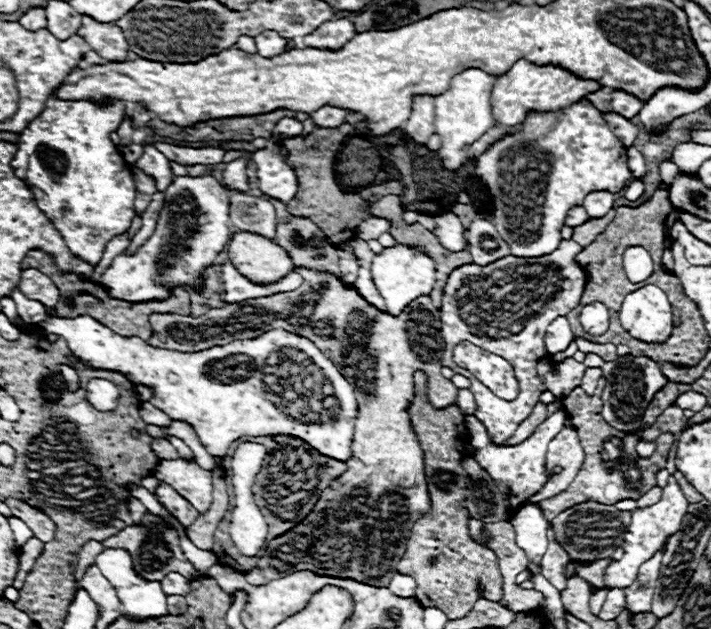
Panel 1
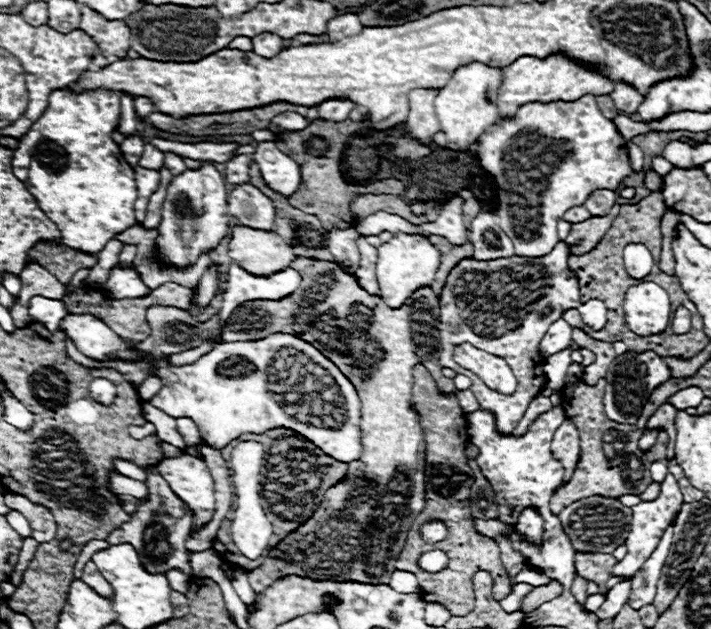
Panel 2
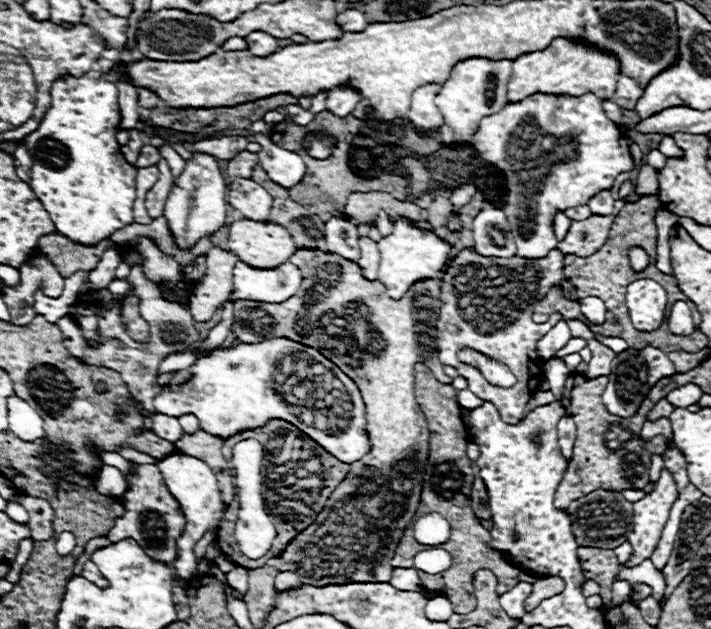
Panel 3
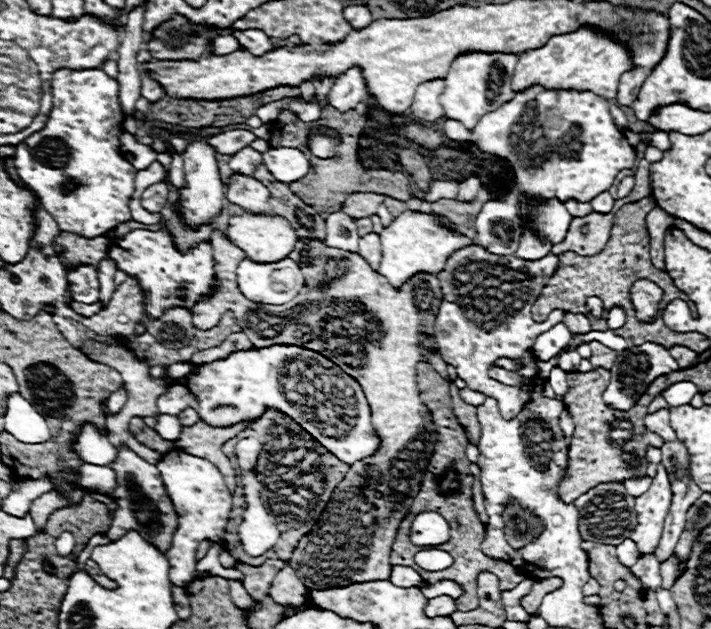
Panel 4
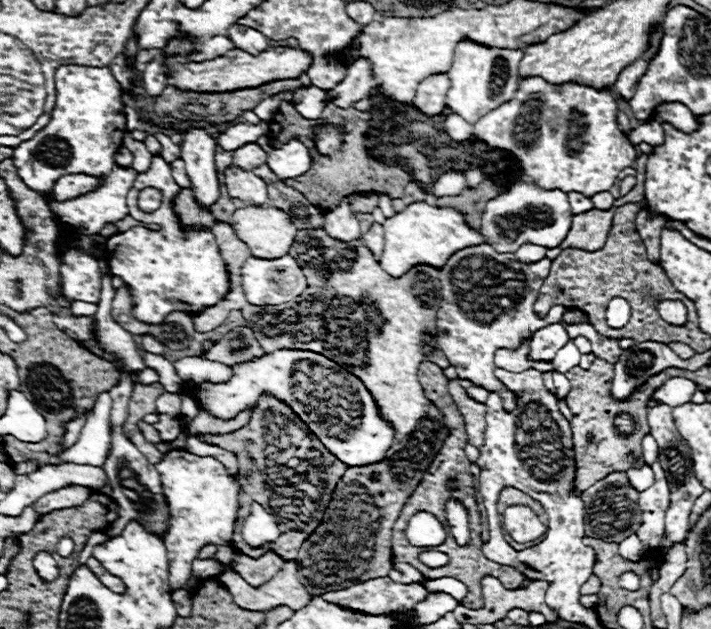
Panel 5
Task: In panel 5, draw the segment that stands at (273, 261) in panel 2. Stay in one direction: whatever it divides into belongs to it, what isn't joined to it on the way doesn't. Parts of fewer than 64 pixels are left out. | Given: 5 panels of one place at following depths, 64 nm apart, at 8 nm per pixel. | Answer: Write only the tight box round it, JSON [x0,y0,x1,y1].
[230,208,296,258]

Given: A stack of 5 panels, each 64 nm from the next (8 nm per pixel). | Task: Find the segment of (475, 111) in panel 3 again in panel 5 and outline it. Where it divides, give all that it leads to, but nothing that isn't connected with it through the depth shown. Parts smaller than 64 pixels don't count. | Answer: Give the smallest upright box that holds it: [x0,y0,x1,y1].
[444,42,522,122]

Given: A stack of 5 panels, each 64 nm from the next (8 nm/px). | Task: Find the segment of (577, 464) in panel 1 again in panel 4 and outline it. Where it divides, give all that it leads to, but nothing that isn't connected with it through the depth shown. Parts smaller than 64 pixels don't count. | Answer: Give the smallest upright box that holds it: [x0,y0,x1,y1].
[559,409,575,446]

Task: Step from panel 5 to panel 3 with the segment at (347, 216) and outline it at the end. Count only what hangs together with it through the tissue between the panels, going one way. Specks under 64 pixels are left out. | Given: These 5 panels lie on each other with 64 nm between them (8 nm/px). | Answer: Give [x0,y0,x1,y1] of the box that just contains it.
[326,220,360,262]

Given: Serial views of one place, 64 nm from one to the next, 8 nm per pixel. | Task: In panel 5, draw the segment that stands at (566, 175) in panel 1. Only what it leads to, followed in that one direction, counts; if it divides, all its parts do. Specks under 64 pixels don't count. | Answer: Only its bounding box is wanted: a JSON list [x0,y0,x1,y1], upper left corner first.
[474,78,636,262]

